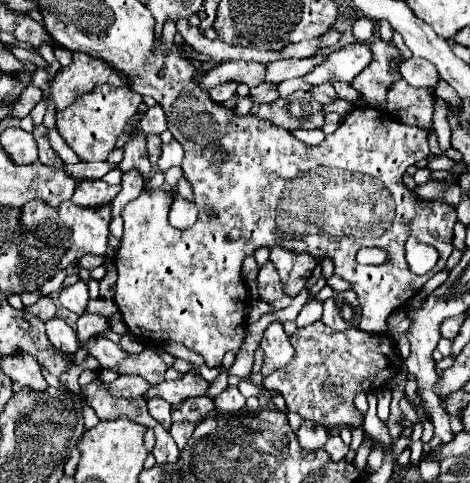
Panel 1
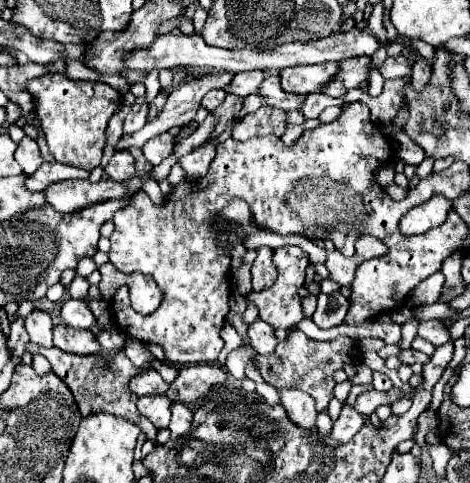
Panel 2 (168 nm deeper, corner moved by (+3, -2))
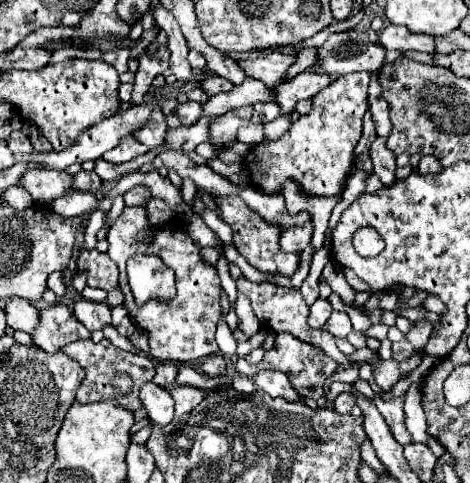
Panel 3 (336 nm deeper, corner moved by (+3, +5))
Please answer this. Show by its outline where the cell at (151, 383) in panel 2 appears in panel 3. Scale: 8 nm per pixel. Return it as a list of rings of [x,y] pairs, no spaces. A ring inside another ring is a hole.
[[[159,364],[153,382],[157,386],[163,386],[163,388],[171,390],[173,384],[175,384],[175,376],[177,376],[177,366],[175,364]]]

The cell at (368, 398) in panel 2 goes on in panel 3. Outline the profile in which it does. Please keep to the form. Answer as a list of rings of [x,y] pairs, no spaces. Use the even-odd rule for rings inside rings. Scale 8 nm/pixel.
[[[343,392],[335,398],[335,410],[339,414],[349,414],[351,408],[357,404],[357,400],[353,400],[353,394],[351,392]]]

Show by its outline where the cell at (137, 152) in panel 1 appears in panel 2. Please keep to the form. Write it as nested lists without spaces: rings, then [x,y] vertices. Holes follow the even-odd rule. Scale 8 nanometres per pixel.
[[[137,97],[135,103],[131,105],[131,111],[125,117],[125,133],[139,131],[145,125],[145,121],[147,121],[147,109],[149,109],[147,99],[145,97]]]

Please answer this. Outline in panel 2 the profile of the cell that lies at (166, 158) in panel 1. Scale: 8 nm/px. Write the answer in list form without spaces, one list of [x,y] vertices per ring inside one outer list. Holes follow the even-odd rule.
[[[171,133],[157,135],[157,137],[149,139],[149,143],[145,143],[145,147],[143,147],[143,155],[151,165],[161,163],[171,153],[173,153],[173,135]]]

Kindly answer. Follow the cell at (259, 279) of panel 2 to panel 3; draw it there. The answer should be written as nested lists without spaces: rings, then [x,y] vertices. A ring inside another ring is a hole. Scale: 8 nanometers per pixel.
[[[223,196],[215,198],[223,212],[223,220],[233,228],[233,242],[239,250],[239,254],[257,270],[269,272],[269,274],[283,274],[283,276],[293,276],[297,268],[297,256],[295,254],[283,254],[279,250],[279,234],[281,230],[277,226],[267,224],[263,218],[259,218],[257,212],[253,212],[239,196]]]

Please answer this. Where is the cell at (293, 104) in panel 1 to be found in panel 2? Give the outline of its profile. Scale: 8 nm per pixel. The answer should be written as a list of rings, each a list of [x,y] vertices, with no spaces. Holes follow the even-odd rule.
[[[263,105],[255,113],[245,115],[233,127],[231,139],[235,139],[235,141],[247,141],[251,137],[261,137],[261,135],[269,135],[269,133],[281,137],[283,131],[285,131],[285,125],[287,125],[285,123],[285,111]]]

